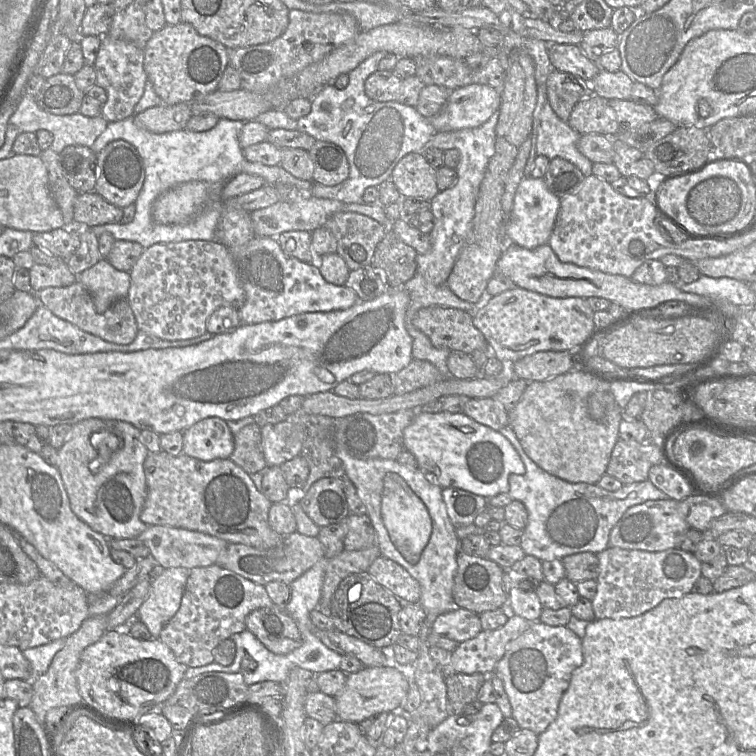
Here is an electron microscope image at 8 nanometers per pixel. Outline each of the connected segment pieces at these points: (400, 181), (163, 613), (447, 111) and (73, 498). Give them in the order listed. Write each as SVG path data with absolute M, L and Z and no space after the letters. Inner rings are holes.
M422 152L409 153L399 160L391 173L391 180L402 198L413 198L420 201L430 201L439 192L436 170L430 166Z
M183 567L164 568L151 582L148 595L137 615L153 638L159 638L163 627L177 613L185 591L190 569Z
M471 84L454 89L443 110L429 119L436 132L475 128L500 108L500 94L487 85Z
M87 418L87 419L84 419L84 420L81 420L80 422L72 425L72 428L71 428L71 433L70 435L68 436L68 438L66 439L65 443L57 450L58 451L58 461L57 461L57 469L61 475L61 478L62 478L62 481L63 481L63 484L64 484L64 487L65 487L65 490L67 492L67 495L68 495L68 499L69 499L69 503L70 503L70 506L71 506L71 509L72 511L74 512L74 514L79 518L81 519L83 522L85 522L87 525L89 525L94 531L98 532L98 533L101 533L102 535L104 535L107 539L129 539L129 538L137 538L148 526L143 522L141 521L140 519L140 513L141 513L141 510L143 508L143 505L145 503L145 500L146 500L146 497L147 497L147 494L148 494L148 487L147 487L147 483L146 483L146 477L145 477L145 473L144 473L144 468L143 468L143 463L144 463L144 460L145 458L147 457L147 455L149 454L149 451L148 449L145 447L145 445L142 443L141 439L140 439L140 429L138 429L137 427L135 427L134 425L128 423L128 422L125 422L125 421L121 421L121 420L111 420L111 419L100 419L100 418ZM99 431L108 431L108 432L103 432L101 433L100 435L100 439L99 439L99 446L103 449L103 450L107 450L107 447L108 447L108 444L110 444L110 441L107 439L107 435L105 435L105 433L109 433L109 432L112 432L113 434L117 435L119 438L120 438L120 443L119 443L119 447L113 451L113 453L111 454L110 456L110 459L105 462L104 464L102 464L100 467L99 467L99 470L96 472L96 473L91 473L91 471L89 470L88 468L88 464L95 458L98 457L98 452L97 450L94 448L94 446L91 444L90 442L90 438L92 437L92 434L94 432L99 432Z

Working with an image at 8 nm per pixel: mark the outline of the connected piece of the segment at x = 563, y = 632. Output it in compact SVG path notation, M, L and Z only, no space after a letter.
M540 621L531 622L531 626L517 639L509 643L502 659L494 670L503 682L512 708L512 717L521 729L529 729L537 735L544 732L555 720L560 700L567 690L573 671L584 662L582 639L567 626L549 626Z

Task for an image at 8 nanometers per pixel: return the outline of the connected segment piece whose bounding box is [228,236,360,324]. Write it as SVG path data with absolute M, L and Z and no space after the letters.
M258 236L228 250L246 294L244 305L238 309L241 324L278 321L305 312L345 310L360 302L352 289L327 282L314 264L286 255L275 237Z

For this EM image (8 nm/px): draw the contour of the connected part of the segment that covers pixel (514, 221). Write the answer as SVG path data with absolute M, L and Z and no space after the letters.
M525 176L515 192L512 209L505 222L505 238L525 249L547 244L560 207L560 198L552 194L543 178Z

